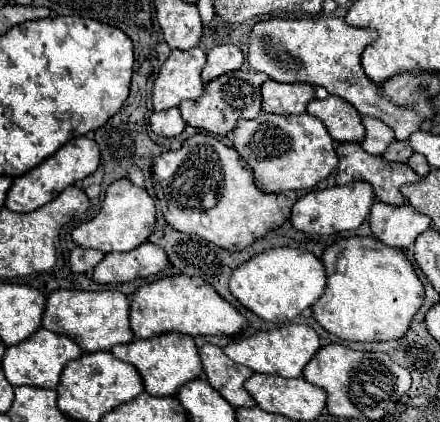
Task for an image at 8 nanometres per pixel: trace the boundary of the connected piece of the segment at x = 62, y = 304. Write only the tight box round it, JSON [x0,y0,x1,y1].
[43,290,133,352]

